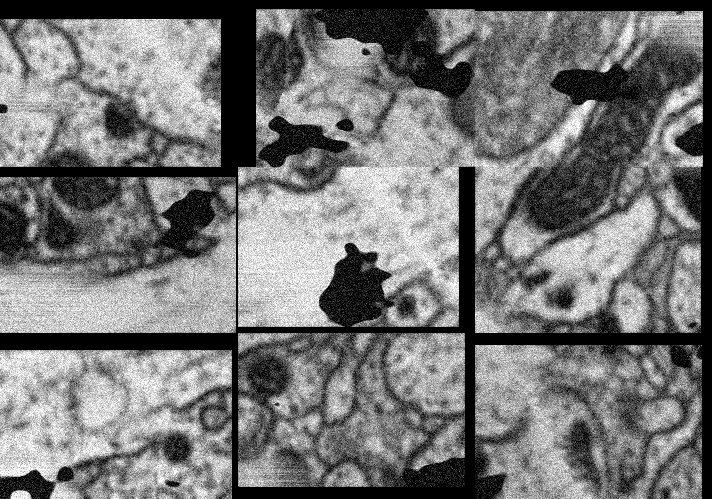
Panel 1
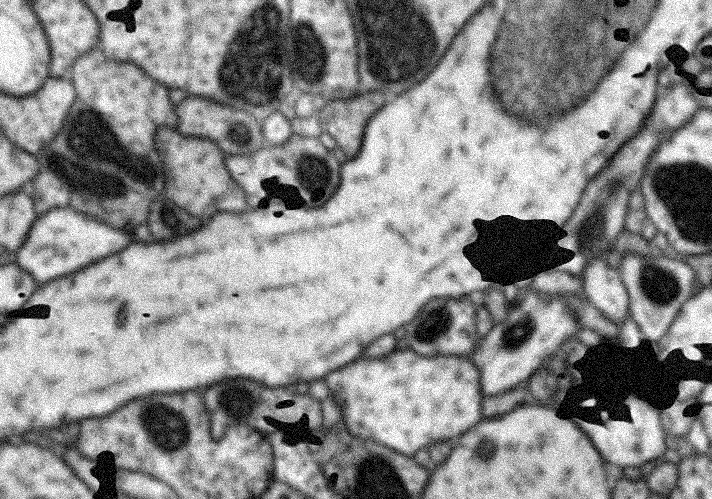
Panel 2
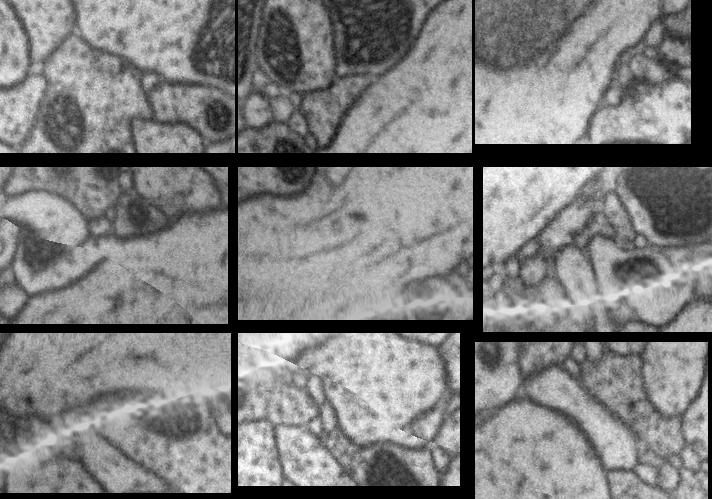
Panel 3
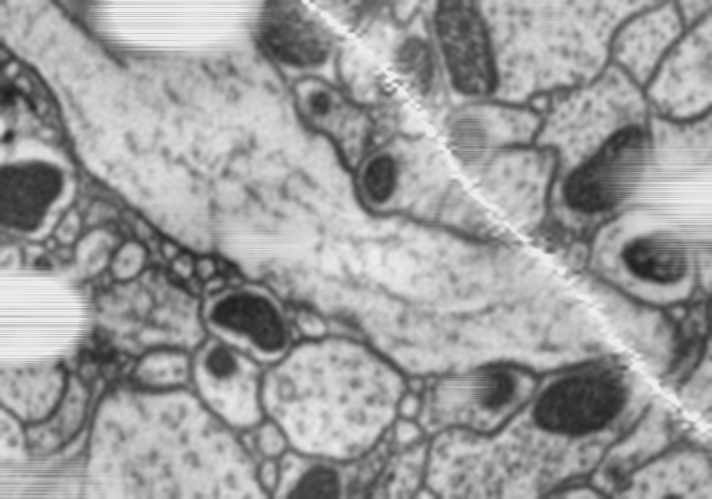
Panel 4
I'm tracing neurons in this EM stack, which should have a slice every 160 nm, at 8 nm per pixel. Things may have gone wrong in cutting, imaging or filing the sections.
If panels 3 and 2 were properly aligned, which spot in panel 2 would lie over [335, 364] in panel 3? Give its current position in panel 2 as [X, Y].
[352, 387]

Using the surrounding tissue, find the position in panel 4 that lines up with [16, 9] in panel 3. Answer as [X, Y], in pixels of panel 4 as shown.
[676, 34]

